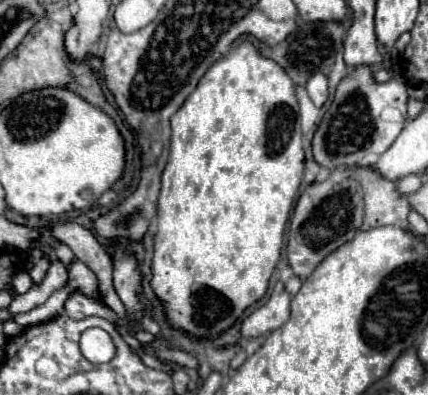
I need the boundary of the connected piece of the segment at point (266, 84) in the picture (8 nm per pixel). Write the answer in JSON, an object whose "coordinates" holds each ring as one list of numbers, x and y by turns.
{"coordinates":[[242,42,226,58,218,60,216,64,212,64,208,68,208,72,198,82,196,90,186,98,186,102,172,116,170,122,172,122,172,144,170,144,168,164,162,174,162,192,158,198,158,232,154,236,150,286,156,294,156,298,164,304,164,312,168,316,166,320,168,320,168,324,172,324,172,328,178,328,184,334,194,336,194,338,216,338,216,336,224,334,228,328,232,328,234,322,242,316,242,312,248,306,252,306,264,298,264,294,268,292,270,276,280,260,284,228,286,228,290,210,296,202,296,192,298,192,302,172,304,172,302,132,300,132,300,124,298,124,296,90,294,90,292,80,286,76,286,72,274,60,262,58,250,42]]}

